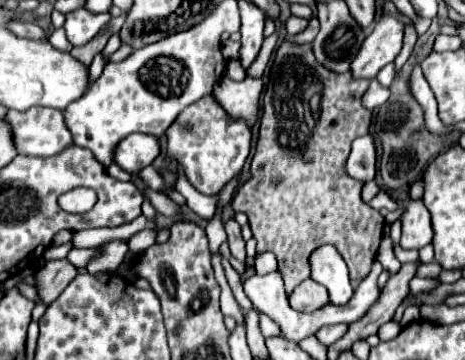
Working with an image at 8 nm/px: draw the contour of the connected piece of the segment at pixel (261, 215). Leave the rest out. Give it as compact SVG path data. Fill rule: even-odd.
M281 41L275 51L269 83L263 91L259 137L255 145L255 155L249 165L249 179L241 183L231 201L235 211L249 217L253 237L257 241L257 251L273 251L279 261L279 269L285 273L287 295L311 277L309 255L329 243L333 245L349 267L349 277L361 281L369 275L375 261L375 253L381 243L385 219L373 207L365 205L361 199L363 183L345 173L345 161L351 151L351 141L369 133L371 111L361 105L361 97L371 81L355 79L349 71L343 75L329 73L313 61L311 45L291 45Z

